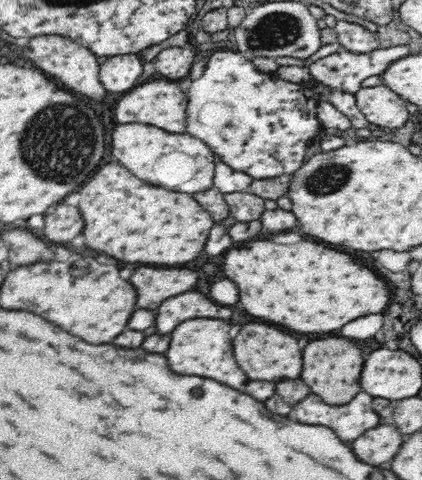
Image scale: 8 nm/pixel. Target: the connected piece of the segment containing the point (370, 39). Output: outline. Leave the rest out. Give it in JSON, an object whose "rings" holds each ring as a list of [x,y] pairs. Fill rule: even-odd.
{"rings":[[[337,21],[334,32],[344,51],[357,54],[369,54],[369,52],[381,48],[377,37],[356,23]]]}

